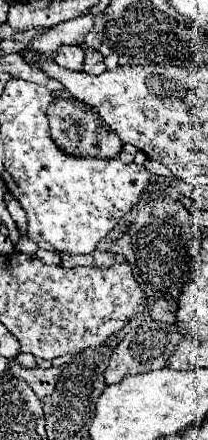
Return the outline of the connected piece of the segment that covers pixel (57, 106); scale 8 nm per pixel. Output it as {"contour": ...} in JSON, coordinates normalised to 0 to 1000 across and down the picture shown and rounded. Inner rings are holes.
{"contour":[[[269,225],[231,243],[231,270],[240,270],[240,307],[269,320],[288,339],[308,339],[337,352],[385,357],[567,357],[587,343],[587,320],[529,298],[500,293],[500,275],[462,266],[452,248],[423,248],[423,239],[394,239],[394,230],[365,225]]]}

